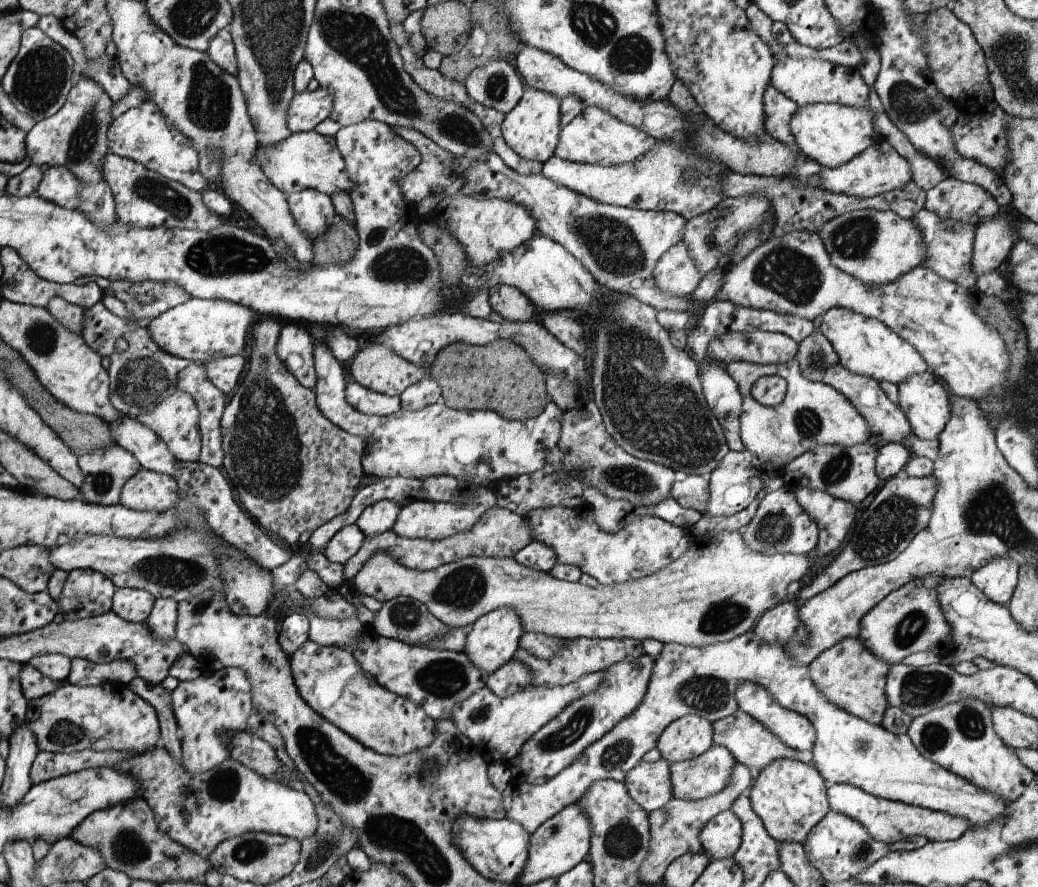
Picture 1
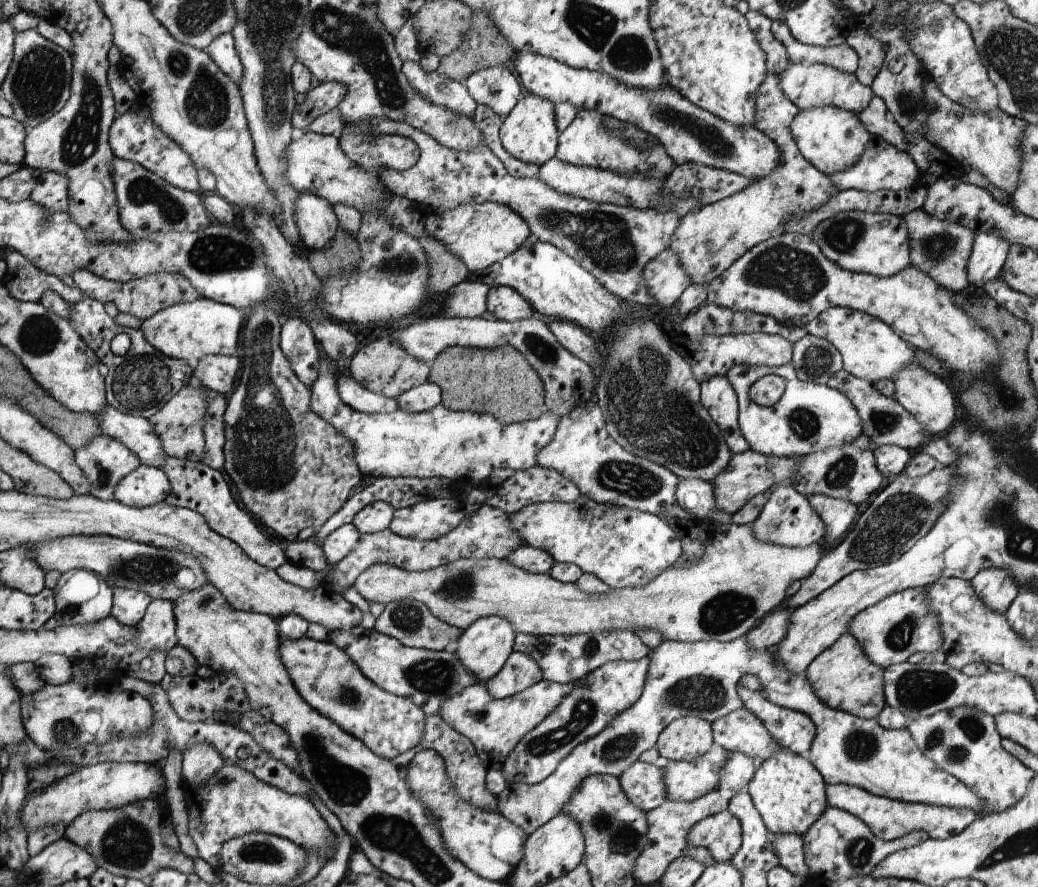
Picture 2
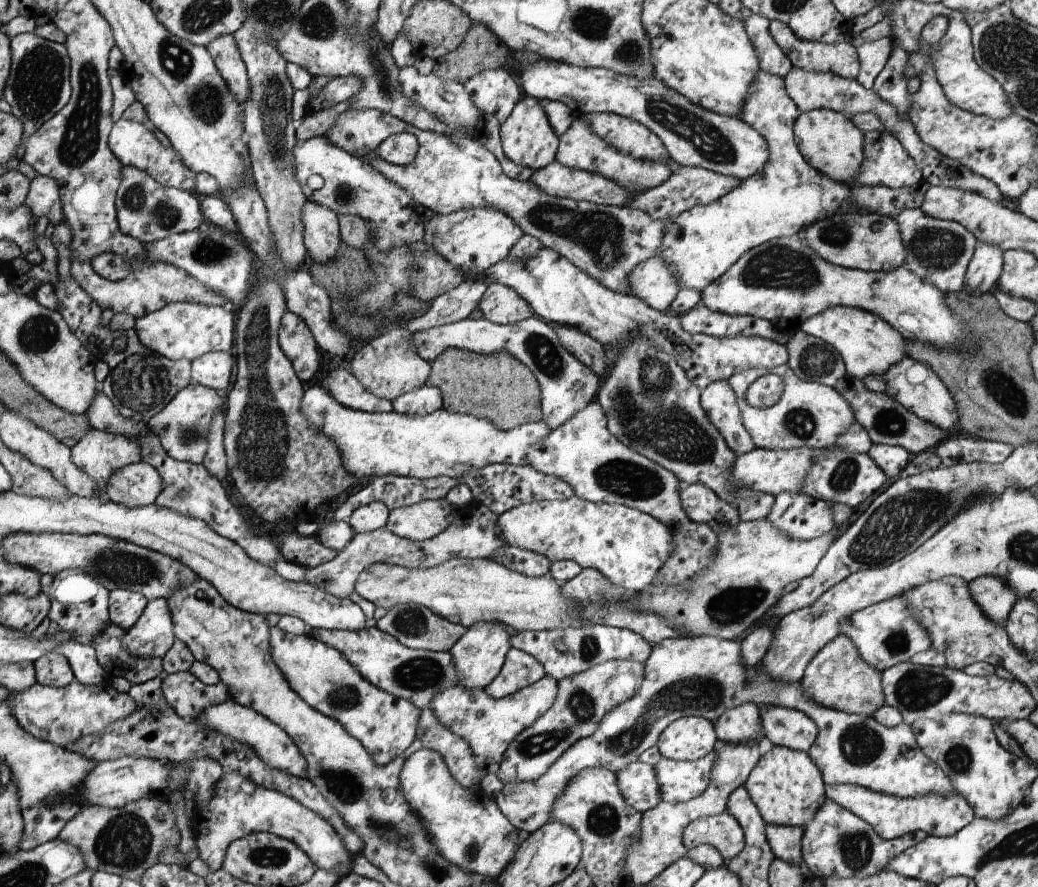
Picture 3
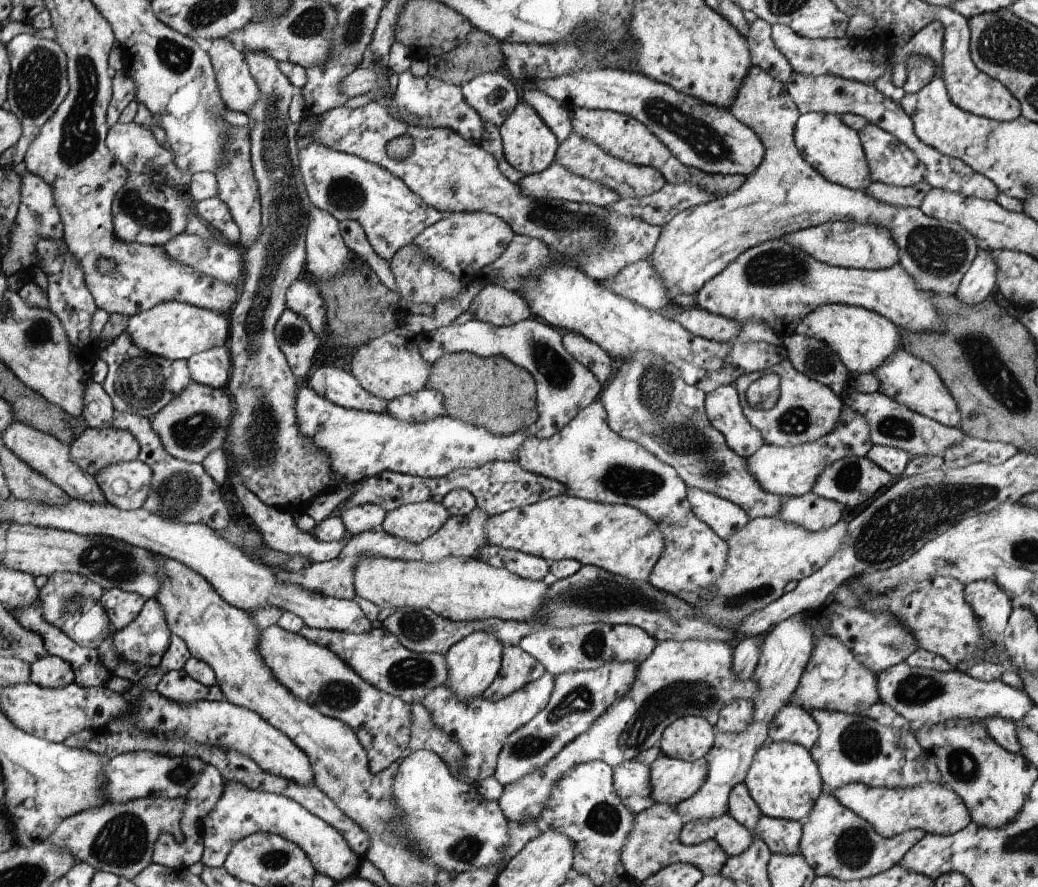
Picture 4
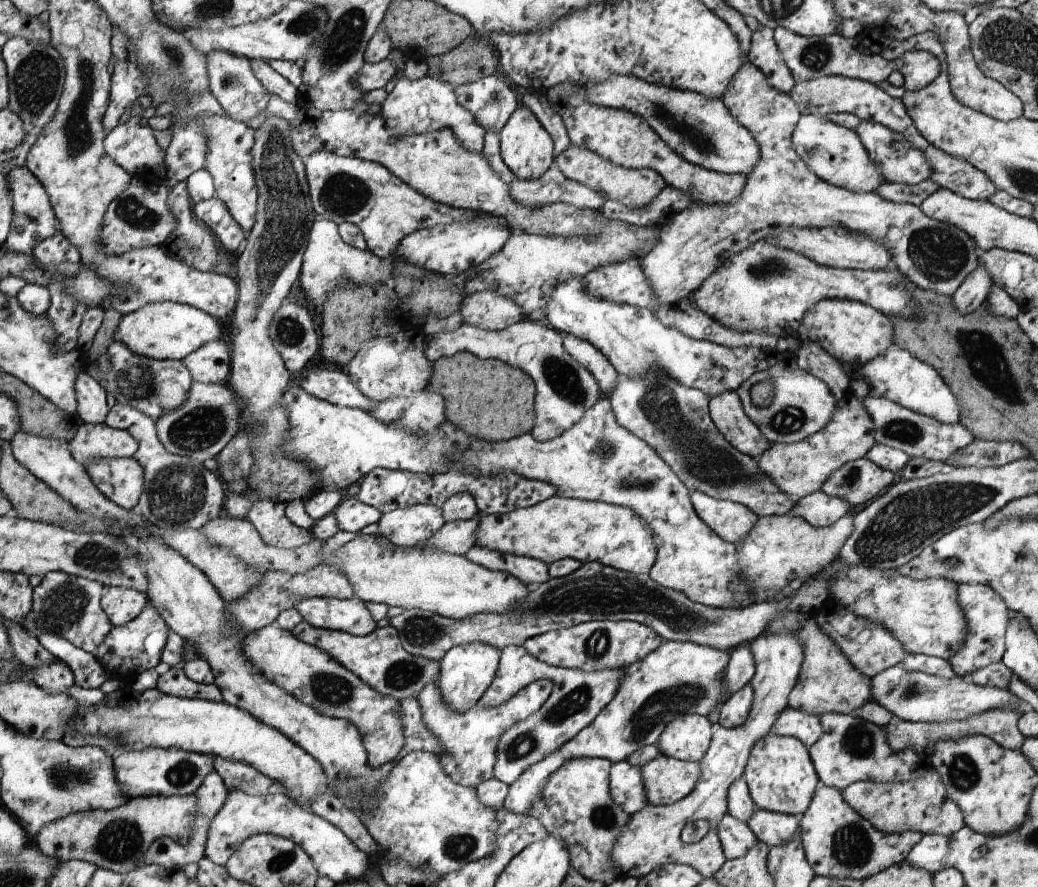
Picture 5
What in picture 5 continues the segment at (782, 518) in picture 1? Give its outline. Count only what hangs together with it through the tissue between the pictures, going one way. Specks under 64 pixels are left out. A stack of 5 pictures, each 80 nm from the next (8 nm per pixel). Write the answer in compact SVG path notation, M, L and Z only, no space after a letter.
M816 491L797 500L790 514L803 518L812 526L825 527L846 515L850 506L846 499L827 495L824 491Z

